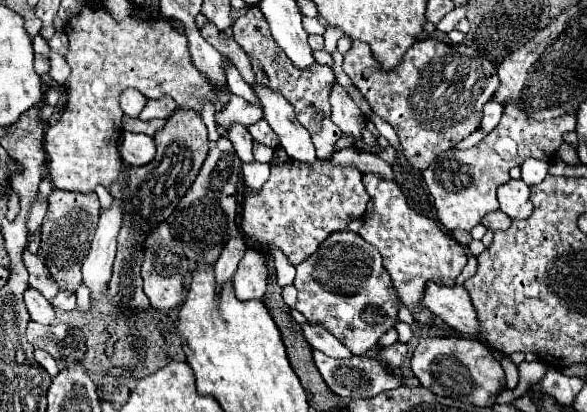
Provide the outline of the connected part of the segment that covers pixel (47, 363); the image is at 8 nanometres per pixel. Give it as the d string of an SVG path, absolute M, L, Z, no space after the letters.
M35 349L35 359L37 359L37 363L39 363L51 377L55 377L55 375L59 373L57 361L55 361L47 351L39 351L39 349Z

